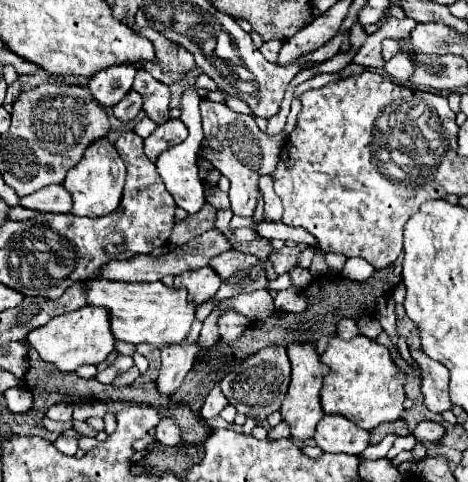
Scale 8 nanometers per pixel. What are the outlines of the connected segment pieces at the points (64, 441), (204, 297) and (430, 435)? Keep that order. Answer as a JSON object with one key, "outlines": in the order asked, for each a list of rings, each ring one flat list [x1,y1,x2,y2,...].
{"outlines":[[[60,436,60,438,56,438,54,446,56,446,62,454,66,454,66,456,74,456,76,450,78,450,78,442,76,442,74,438,68,438,68,436]],[[210,266,204,270,196,270,192,274,180,274,174,278,174,288,186,288,188,290,188,302,200,306,208,300,212,300,220,288,220,278,216,276]],[[420,422,418,428,414,430,416,440,432,442,432,444,440,444,444,434,446,434,446,428,442,424,436,424,436,422]]]}

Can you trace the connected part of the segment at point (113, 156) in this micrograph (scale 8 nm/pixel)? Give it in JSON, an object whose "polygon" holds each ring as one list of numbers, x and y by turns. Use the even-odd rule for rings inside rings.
{"polygon":[[102,138,100,142,94,142,86,150,86,156,78,162,78,166,74,166,68,172,68,178,64,180,64,188,72,196,70,214,98,218,98,216,106,216,106,214,114,212,120,206,124,178,126,178,126,166,120,160,116,148,108,142,108,138]]}

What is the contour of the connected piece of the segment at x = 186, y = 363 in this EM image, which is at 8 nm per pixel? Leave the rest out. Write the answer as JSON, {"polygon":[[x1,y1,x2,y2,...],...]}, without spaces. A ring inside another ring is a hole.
{"polygon":[[172,344,162,350,162,368,156,380,156,388,160,394,172,396,180,388,180,384,184,382,184,376,192,368,196,354,200,350,202,348,196,344,190,344,190,346]]}

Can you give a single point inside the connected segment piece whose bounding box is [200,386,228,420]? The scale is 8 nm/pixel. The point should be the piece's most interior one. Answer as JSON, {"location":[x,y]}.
{"location":[214,402]}

